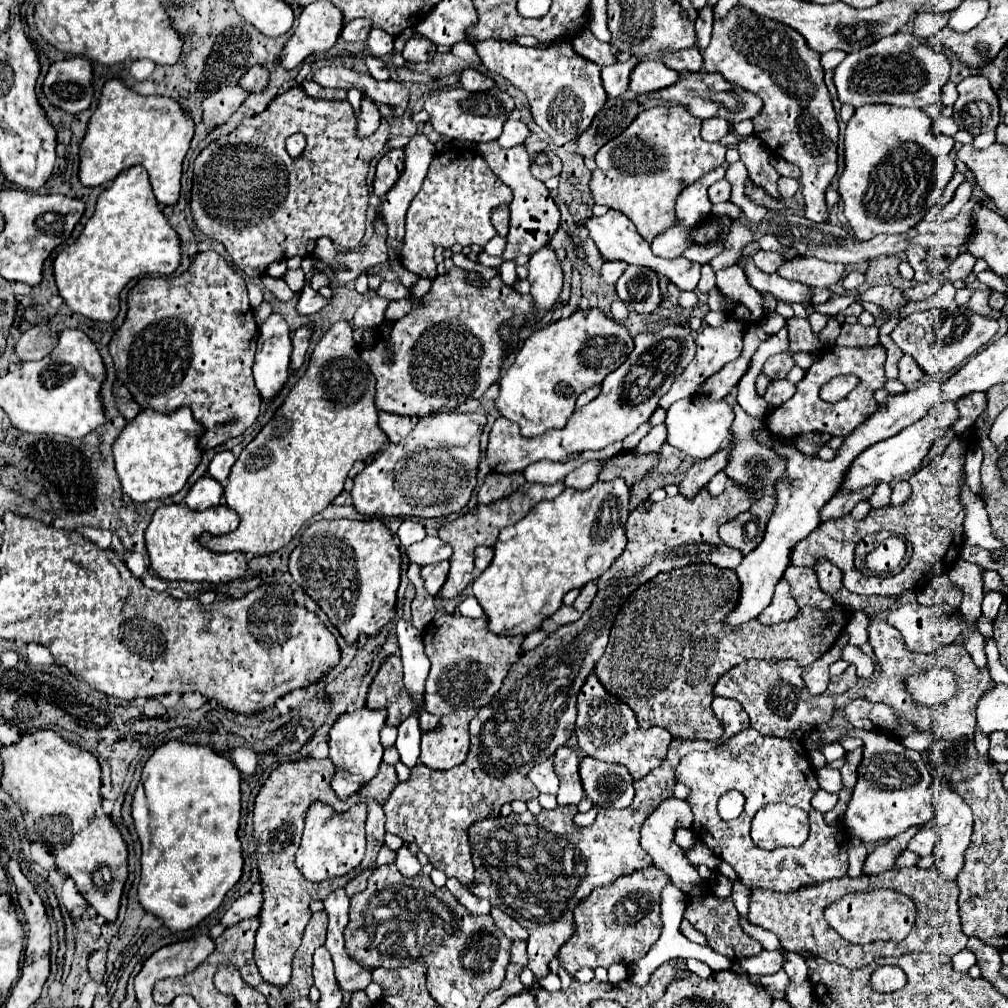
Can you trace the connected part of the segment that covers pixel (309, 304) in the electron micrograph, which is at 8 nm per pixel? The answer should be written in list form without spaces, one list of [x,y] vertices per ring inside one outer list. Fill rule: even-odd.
[[[306,275],[306,283],[304,283],[304,289],[302,293],[298,295],[298,313],[300,315],[312,315],[316,311],[320,311],[322,307],[326,307],[330,303],[330,299],[322,297],[318,291],[314,291],[310,287],[310,275]]]

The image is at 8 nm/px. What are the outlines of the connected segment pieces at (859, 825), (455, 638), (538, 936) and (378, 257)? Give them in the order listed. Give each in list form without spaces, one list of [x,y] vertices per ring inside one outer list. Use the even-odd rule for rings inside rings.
[[[860,731],[864,757],[858,767],[858,783],[848,803],[844,825],[860,841],[888,841],[910,827],[924,827],[934,817],[934,777],[918,751],[910,751],[892,739],[874,731]]]
[[[442,615],[440,619],[432,621],[424,629],[424,645],[426,645],[426,655],[430,659],[430,673],[426,679],[426,691],[424,691],[424,701],[428,713],[436,713],[442,717],[440,729],[436,733],[422,733],[422,753],[420,753],[420,763],[426,765],[428,769],[452,769],[456,765],[462,765],[468,747],[470,747],[470,735],[468,735],[468,723],[476,715],[476,709],[488,705],[494,697],[494,693],[500,689],[508,669],[512,663],[516,663],[522,655],[520,643],[524,637],[496,637],[494,633],[488,633],[488,621],[482,619],[470,619],[462,615]]]
[[[716,697],[712,701],[712,709],[720,721],[724,721],[724,737],[720,741],[672,741],[668,755],[664,759],[664,765],[652,769],[644,779],[634,781],[636,787],[636,797],[634,803],[626,809],[600,809],[596,815],[596,821],[590,827],[578,827],[574,825],[574,815],[576,807],[566,805],[566,807],[556,807],[552,811],[542,809],[540,815],[532,815],[530,811],[526,813],[510,813],[508,817],[496,817],[496,819],[484,819],[476,821],[468,829],[468,839],[472,845],[472,861],[474,861],[474,883],[470,891],[482,899],[488,899],[494,907],[502,909],[508,913],[512,919],[516,919],[524,929],[530,933],[528,937],[528,969],[536,975],[536,981],[542,979],[548,973],[548,963],[558,955],[560,947],[572,937],[576,925],[574,925],[574,909],[576,905],[586,899],[596,887],[604,887],[612,881],[616,881],[620,875],[630,875],[638,869],[644,869],[652,865],[652,857],[640,847],[640,825],[646,821],[646,817],[668,797],[674,795],[674,785],[676,785],[676,767],[684,755],[690,751],[708,751],[712,747],[718,747],[726,739],[738,735],[740,731],[750,727],[750,719],[742,705],[732,699],[722,699]]]
[[[378,213],[374,221],[374,237],[354,253],[338,253],[332,241],[322,237],[314,251],[332,271],[340,283],[348,283],[356,279],[366,269],[388,261],[388,247],[386,247],[386,223],[384,217]]]

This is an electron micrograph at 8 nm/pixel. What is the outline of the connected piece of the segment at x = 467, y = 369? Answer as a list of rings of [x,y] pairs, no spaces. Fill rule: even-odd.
[[[453,267],[443,276],[436,277],[426,295],[422,307],[410,311],[406,317],[396,321],[390,331],[390,347],[384,347],[380,339],[372,349],[362,349],[360,355],[368,363],[370,371],[376,377],[376,407],[380,411],[424,417],[434,415],[446,409],[456,409],[468,399],[480,399],[484,391],[500,377],[504,369],[506,357],[512,353],[510,347],[500,337],[500,327],[510,325],[512,329],[520,329],[536,317],[536,305],[532,295],[522,295],[514,287],[508,287],[500,275],[490,281],[484,281],[484,289],[476,289],[468,285],[466,271]],[[394,355],[394,363],[386,365],[386,357]]]

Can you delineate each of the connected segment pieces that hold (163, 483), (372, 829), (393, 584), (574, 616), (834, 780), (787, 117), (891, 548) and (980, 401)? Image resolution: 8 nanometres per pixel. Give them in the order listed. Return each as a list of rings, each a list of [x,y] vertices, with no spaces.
[[[180,407],[176,413],[140,411],[114,443],[114,461],[122,491],[136,503],[176,495],[202,459],[202,449],[198,445],[202,433],[204,427],[192,417],[190,407]]]
[[[306,757],[300,761],[290,761],[278,765],[266,783],[262,785],[256,801],[254,801],[254,841],[256,841],[256,857],[258,857],[258,869],[262,875],[262,889],[264,889],[264,905],[260,911],[260,929],[256,933],[253,957],[260,975],[276,985],[284,987],[290,981],[292,971],[292,957],[302,941],[302,933],[310,921],[310,909],[308,905],[316,899],[324,899],[328,891],[328,881],[312,883],[302,877],[298,867],[294,865],[294,855],[300,847],[300,837],[304,829],[304,815],[308,807],[316,801],[332,807],[336,813],[348,811],[358,801],[366,801],[368,805],[368,817],[366,817],[366,859],[358,865],[358,871],[364,871],[370,863],[376,861],[376,855],[380,847],[384,845],[384,831],[378,831],[378,811],[382,809],[384,801],[396,787],[396,773],[390,765],[382,763],[378,775],[360,789],[356,797],[350,797],[348,801],[336,801],[332,797],[332,791],[328,789],[328,779],[332,777],[332,761],[328,759],[314,759]]]
[[[322,519],[310,523],[290,553],[290,573],[328,615],[348,645],[354,645],[360,635],[378,635],[396,615],[402,555],[380,519]]]
[[[562,605],[550,619],[556,623],[556,625],[566,625],[566,623],[574,623],[574,621],[578,621],[580,619],[580,611],[576,611],[574,607],[566,607],[566,605]]]
[[[823,766],[816,770],[816,781],[818,785],[828,793],[837,794],[842,788],[839,770]]]
[[[742,5],[732,7],[722,19],[714,19],[712,29],[712,41],[704,49],[704,71],[718,71],[728,81],[756,93],[764,101],[764,113],[760,117],[754,117],[754,133],[758,139],[768,145],[770,151],[776,151],[782,159],[798,165],[802,169],[802,193],[806,199],[804,217],[816,223],[828,223],[828,207],[824,201],[824,191],[830,185],[832,177],[838,169],[838,121],[832,107],[832,99],[828,95],[828,89],[824,85],[824,69],[820,65],[820,53],[812,53],[808,45],[804,45],[804,37],[800,33],[794,33],[794,29],[788,29],[784,25],[774,27],[776,35],[764,35],[762,33],[762,19],[744,9]]]
[[[888,537],[884,543],[880,543],[868,557],[866,563],[872,571],[876,573],[892,573],[892,569],[896,569],[900,565],[900,561],[906,555],[906,547],[904,541],[898,537]]]
[[[972,393],[972,395],[962,397],[960,401],[956,402],[959,418],[954,423],[954,427],[952,427],[956,431],[956,435],[964,433],[966,429],[970,429],[974,425],[974,421],[978,419],[978,415],[984,411],[984,405],[986,405],[984,393]]]

